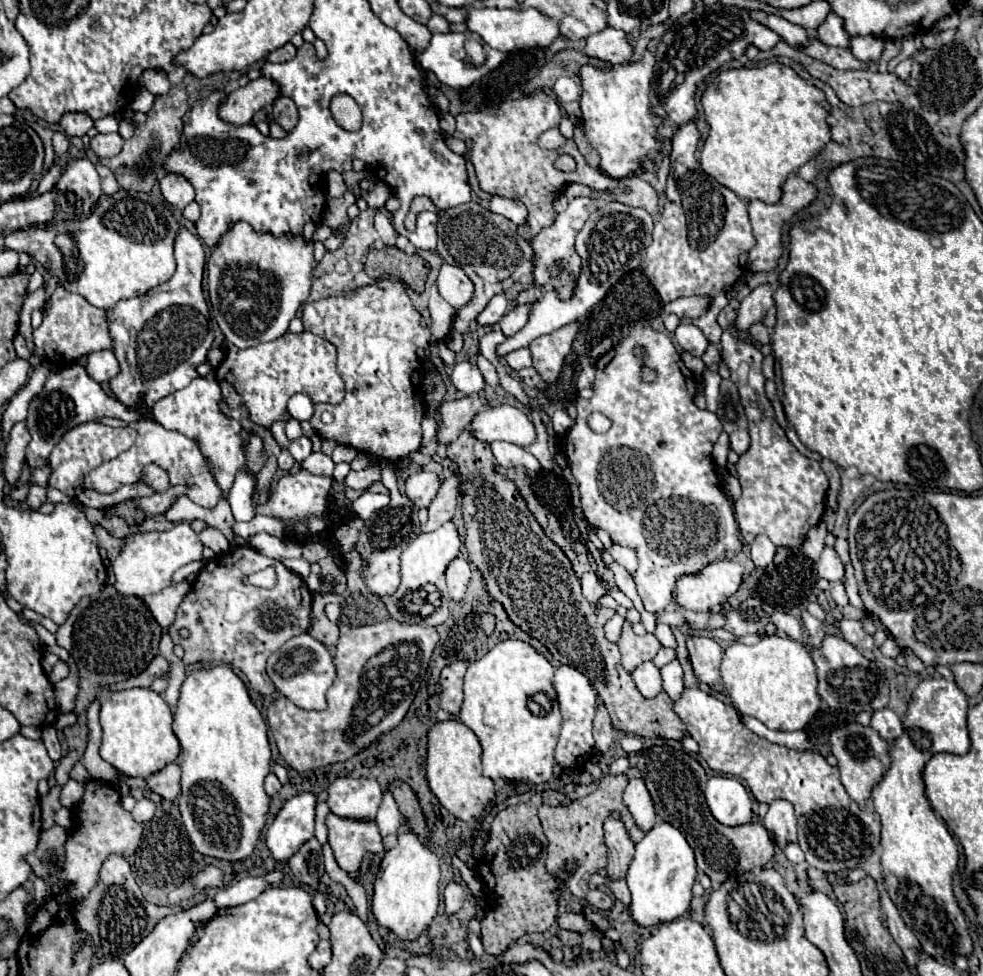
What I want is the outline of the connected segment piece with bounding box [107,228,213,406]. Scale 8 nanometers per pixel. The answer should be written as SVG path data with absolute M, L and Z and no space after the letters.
M181 228L177 234L175 260L177 270L171 280L141 296L121 300L115 308L107 310L115 356L121 364L121 374L109 380L109 388L125 406L133 406L139 400L153 406L163 396L185 388L199 376L195 368L207 360L207 350L213 344L213 326L201 286L205 252L187 228Z

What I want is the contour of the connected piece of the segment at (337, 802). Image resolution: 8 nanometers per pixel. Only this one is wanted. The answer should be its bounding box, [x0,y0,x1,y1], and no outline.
[329,778,383,820]

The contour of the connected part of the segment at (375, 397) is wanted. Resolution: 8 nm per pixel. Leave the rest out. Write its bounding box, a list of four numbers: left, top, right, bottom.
[303,278,431,464]

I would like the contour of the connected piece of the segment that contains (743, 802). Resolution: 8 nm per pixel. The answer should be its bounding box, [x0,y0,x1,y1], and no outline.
[705,776,753,826]

